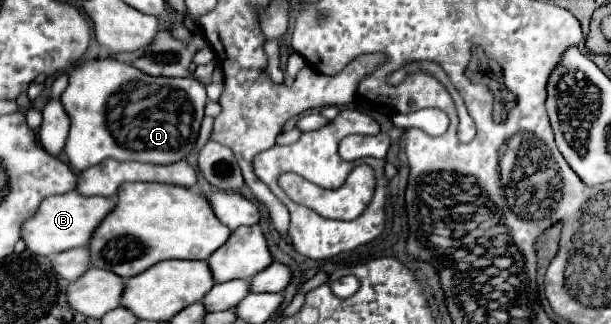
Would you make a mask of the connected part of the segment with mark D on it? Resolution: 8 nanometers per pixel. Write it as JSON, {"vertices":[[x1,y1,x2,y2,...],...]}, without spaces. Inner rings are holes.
{"vertices":[[101,58,73,68,61,102,71,118,65,156,69,166,81,172,107,158,149,164,175,164,185,160,197,140,207,94,199,80,153,78,129,64],[109,126,117,126,117,138]]}

